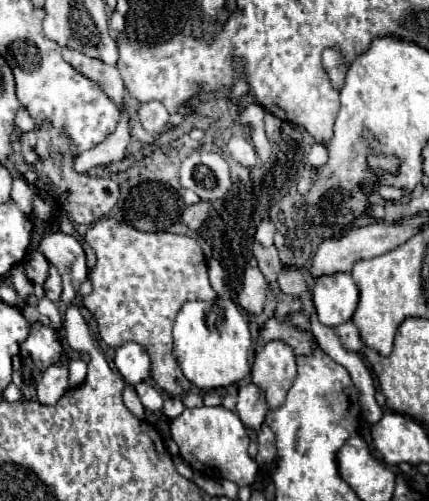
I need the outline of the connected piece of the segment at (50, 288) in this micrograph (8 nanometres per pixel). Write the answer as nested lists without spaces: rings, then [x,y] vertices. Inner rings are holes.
[[[53,267],[49,271],[49,277],[47,277],[43,289],[45,289],[45,297],[47,299],[59,301],[59,297],[61,297],[61,277],[57,277],[57,271]]]

